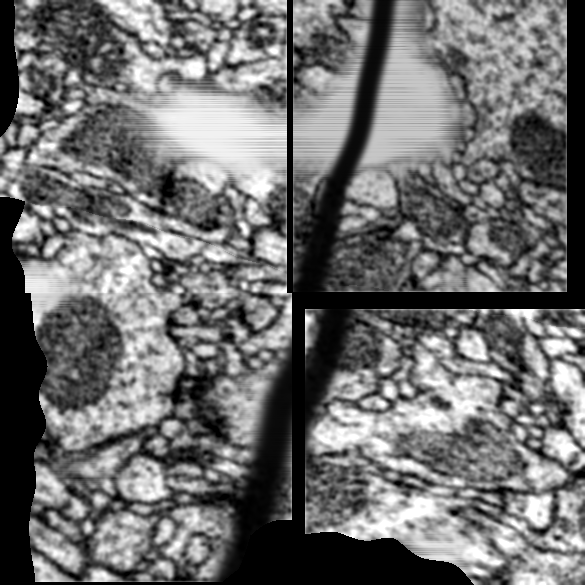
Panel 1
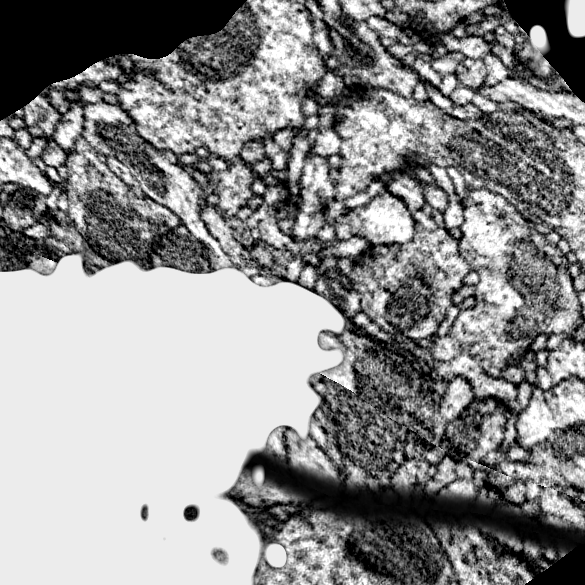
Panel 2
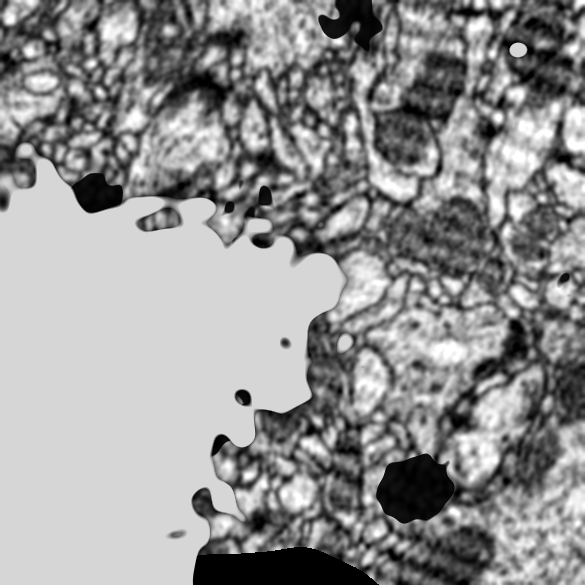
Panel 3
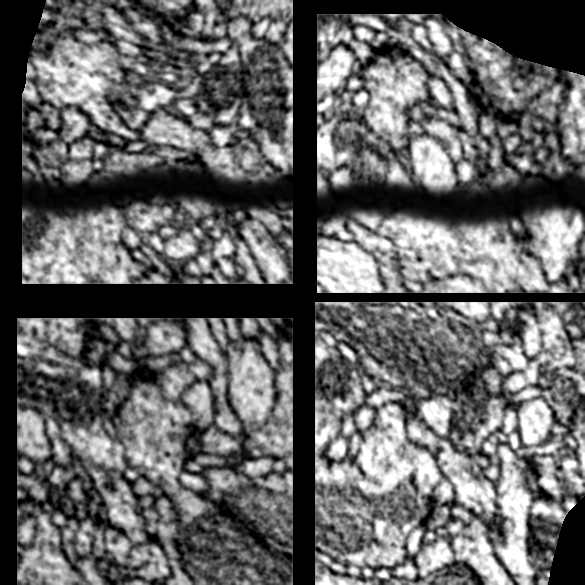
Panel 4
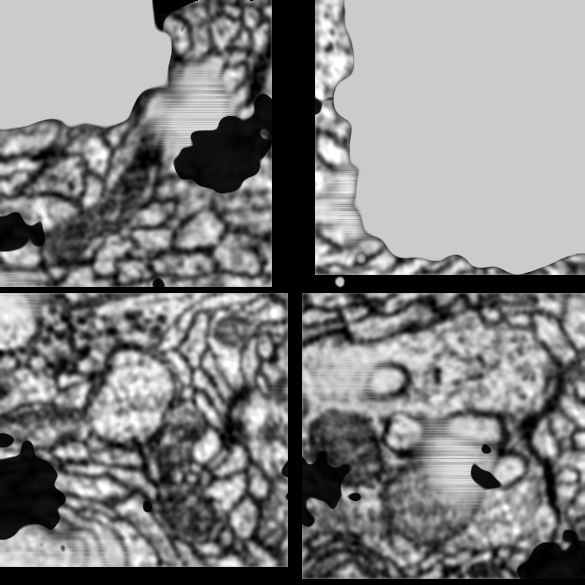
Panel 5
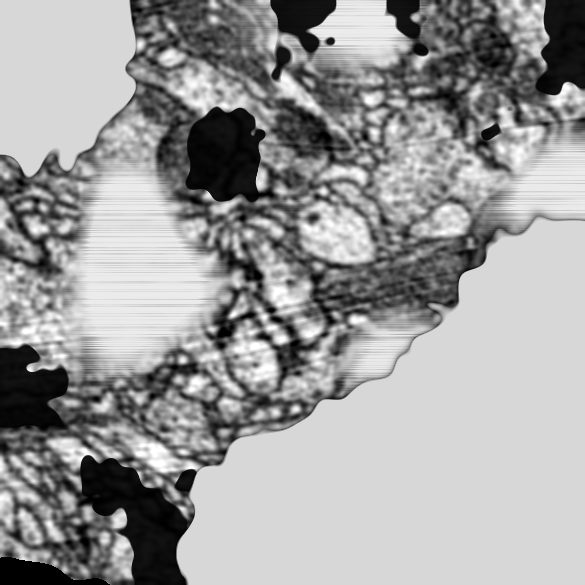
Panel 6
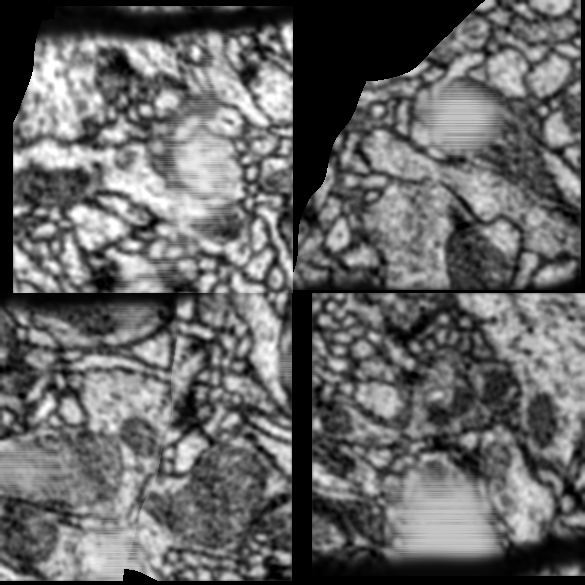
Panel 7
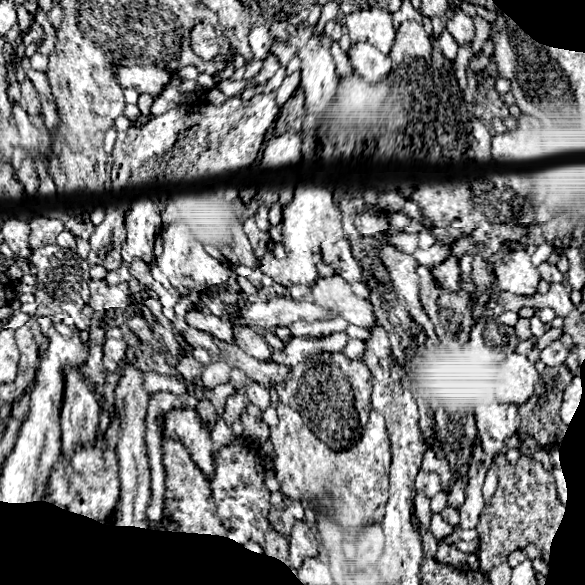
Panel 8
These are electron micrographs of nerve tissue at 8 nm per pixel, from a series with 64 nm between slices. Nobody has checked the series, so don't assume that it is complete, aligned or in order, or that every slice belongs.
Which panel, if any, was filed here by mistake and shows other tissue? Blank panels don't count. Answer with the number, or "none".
5

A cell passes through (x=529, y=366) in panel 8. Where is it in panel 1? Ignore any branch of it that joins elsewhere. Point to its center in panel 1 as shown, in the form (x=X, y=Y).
(x=219, y=0)

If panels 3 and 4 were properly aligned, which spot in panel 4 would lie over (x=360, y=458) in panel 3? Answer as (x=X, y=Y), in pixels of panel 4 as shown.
(x=532, y=344)

